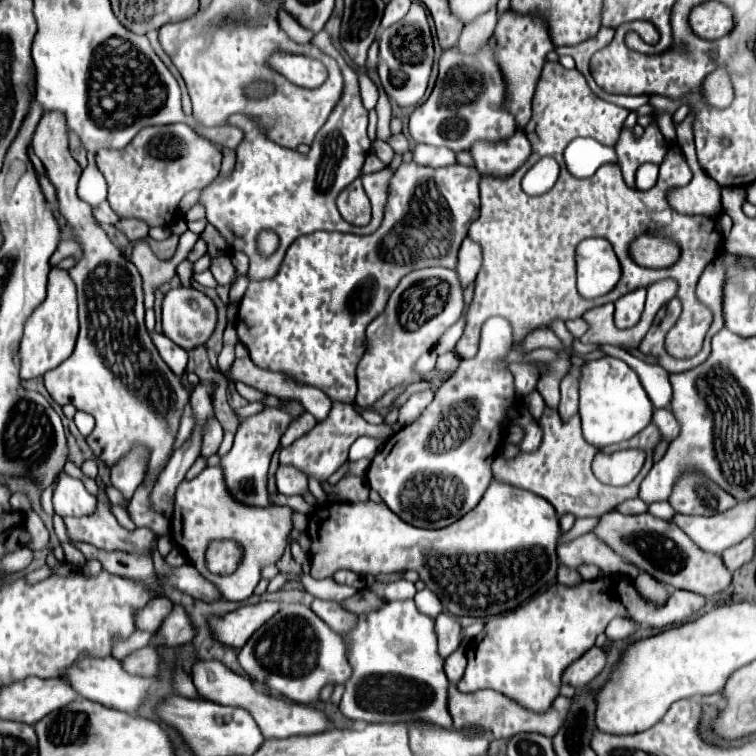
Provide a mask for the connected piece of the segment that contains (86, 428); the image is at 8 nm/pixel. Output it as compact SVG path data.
M77 411L74 416L74 423L80 429L82 435L88 435L94 429L94 418L83 411Z

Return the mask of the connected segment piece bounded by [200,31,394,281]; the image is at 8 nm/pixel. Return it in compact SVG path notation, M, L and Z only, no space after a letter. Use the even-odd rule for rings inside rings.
M318 31L310 43L338 61L340 73L344 77L344 89L340 101L336 103L336 109L310 145L308 155L298 153L296 149L284 149L280 145L264 145L264 135L252 119L248 119L246 115L232 115L228 119L228 125L240 127L244 131L244 141L236 149L236 169L228 179L218 177L216 183L210 183L200 197L200 203L206 205L208 221L226 237L228 247L232 246L230 250L244 251L250 257L248 277L252 281L274 277L280 269L286 249L300 235L314 231L340 231L354 235L374 233L382 223L389 180L394 175L394 169L390 165L386 165L382 171L361 175L362 185L372 208L371 221L366 227L356 227L342 219L336 209L336 195L360 175L362 163L372 145L366 135L368 111L364 109L360 93L356 89L356 73L350 65L346 65L346 59L332 45L330 35L326 31ZM262 229L274 231L280 239L278 249L270 257L264 257L258 251L258 233Z

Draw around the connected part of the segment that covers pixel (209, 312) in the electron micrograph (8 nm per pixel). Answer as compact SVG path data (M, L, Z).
M186 287L170 289L166 293L164 303L162 303L162 327L164 327L164 335L168 339L172 339L178 347L190 351L200 345L206 345L206 341L210 339L210 335L216 329L216 321L218 321L216 305L204 293L200 293L196 289L186 289Z

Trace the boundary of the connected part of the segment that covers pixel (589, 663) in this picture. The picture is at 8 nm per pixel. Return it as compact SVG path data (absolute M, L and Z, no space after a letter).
M592 647L580 659L566 667L566 671L562 673L562 683L572 687L584 687L604 669L604 663L606 663L604 651L600 647Z

